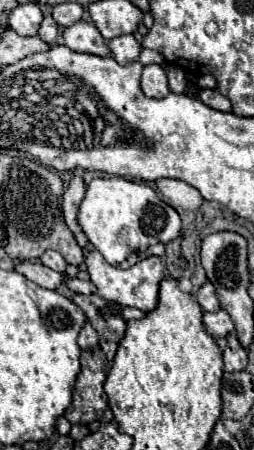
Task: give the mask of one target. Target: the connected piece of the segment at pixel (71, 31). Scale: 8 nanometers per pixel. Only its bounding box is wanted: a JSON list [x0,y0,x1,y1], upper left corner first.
[64,21,110,57]

